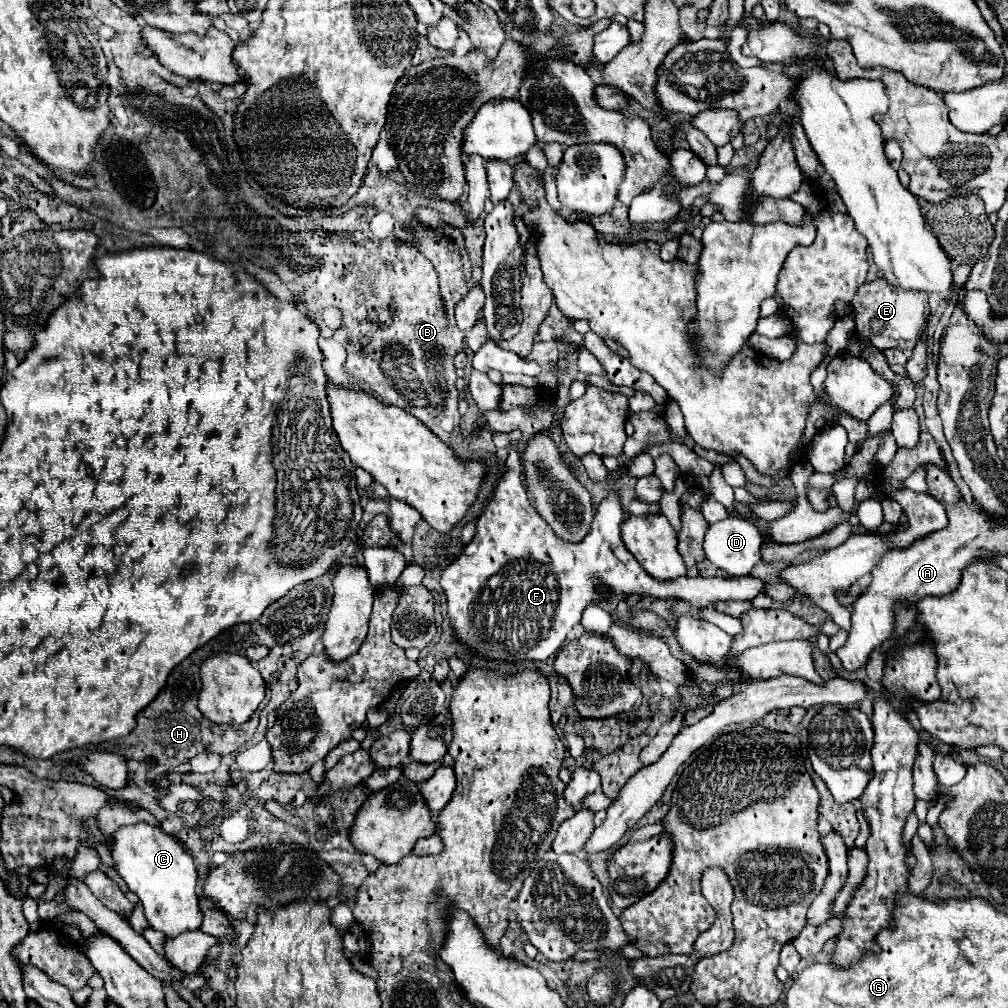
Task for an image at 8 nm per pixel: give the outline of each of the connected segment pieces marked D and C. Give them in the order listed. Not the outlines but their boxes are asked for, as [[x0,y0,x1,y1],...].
[[704,516,762,576],[110,822,202,938]]

